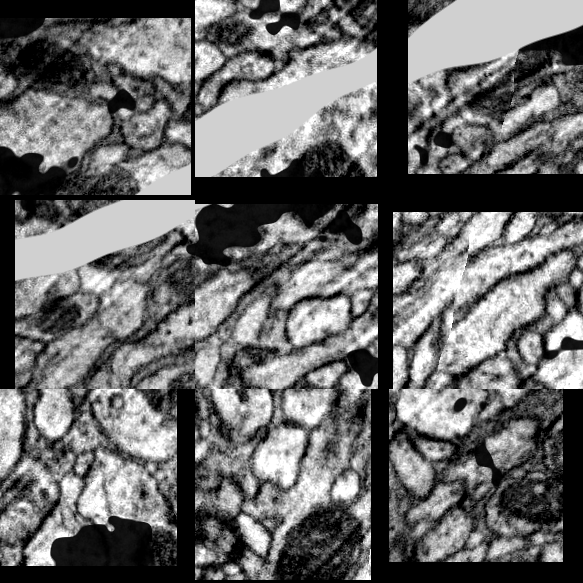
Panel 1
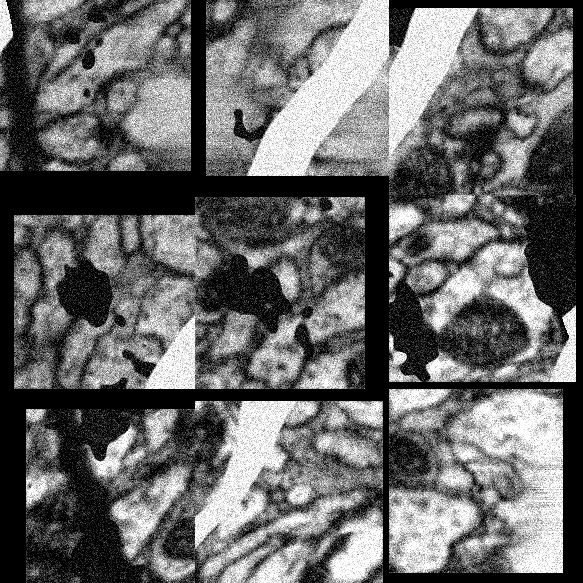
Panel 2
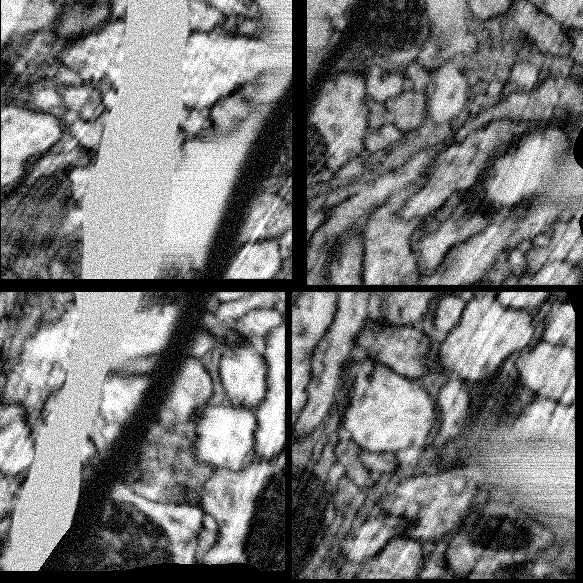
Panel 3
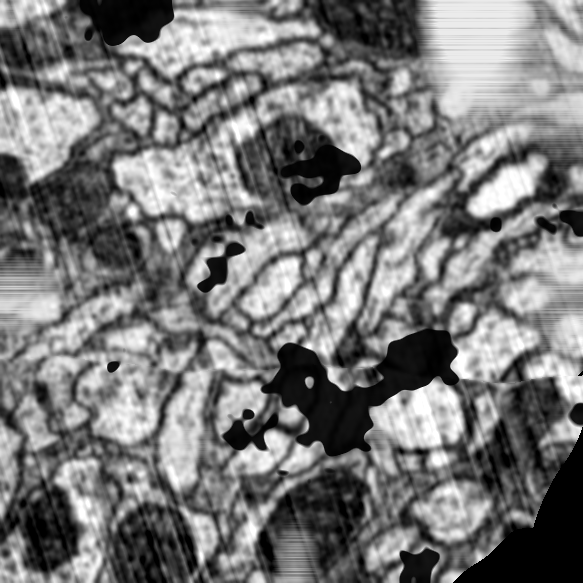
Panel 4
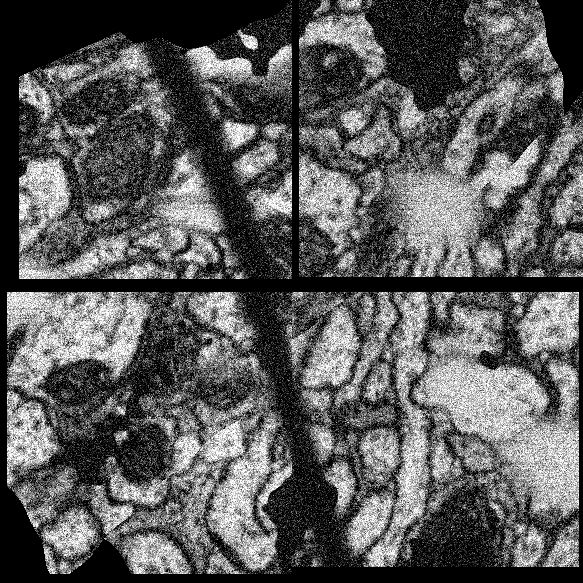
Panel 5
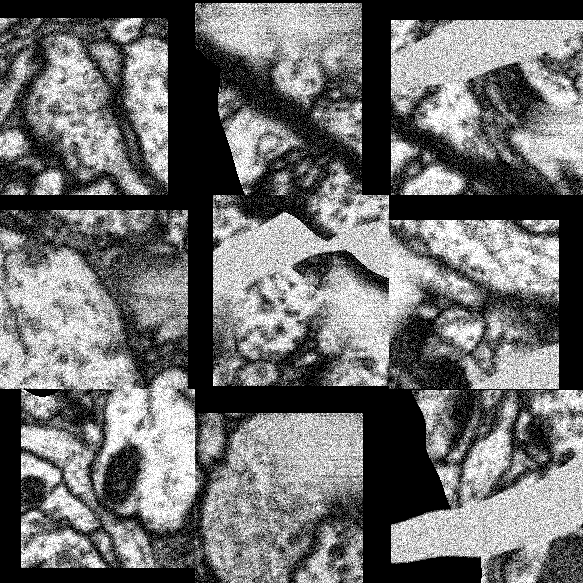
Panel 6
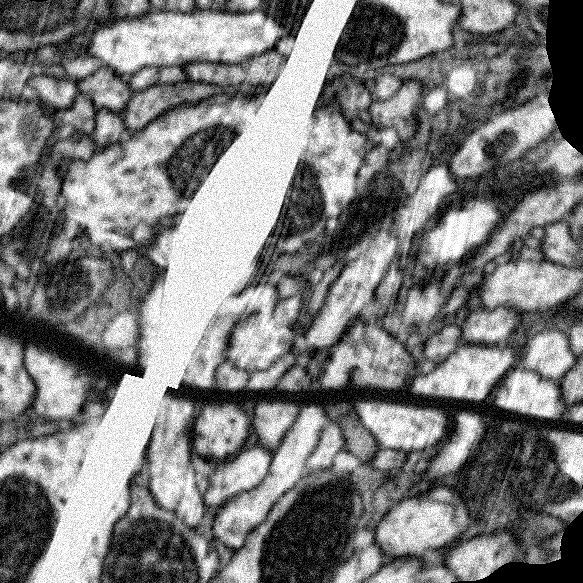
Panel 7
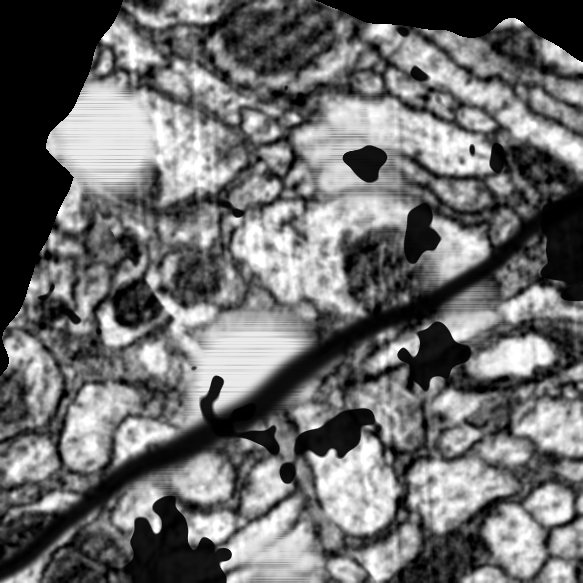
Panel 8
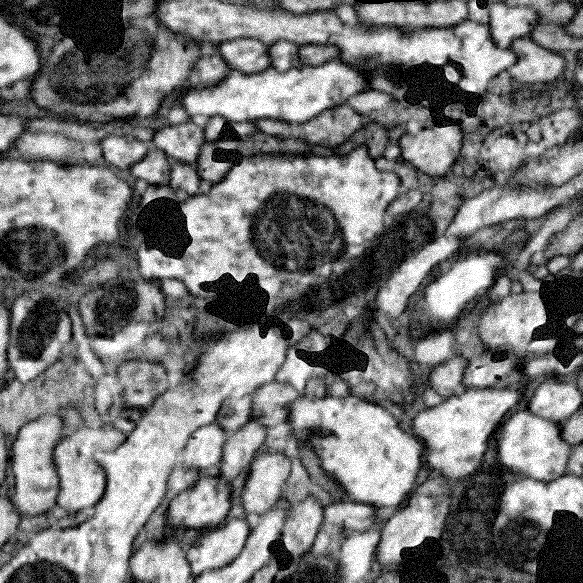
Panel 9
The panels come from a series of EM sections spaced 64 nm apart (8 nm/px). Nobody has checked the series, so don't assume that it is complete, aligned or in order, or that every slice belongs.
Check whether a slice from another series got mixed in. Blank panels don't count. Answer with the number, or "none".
6

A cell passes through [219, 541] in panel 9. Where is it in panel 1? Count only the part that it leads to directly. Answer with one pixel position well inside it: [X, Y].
[278, 459]

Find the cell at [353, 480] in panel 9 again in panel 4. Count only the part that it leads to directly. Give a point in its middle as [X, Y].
[417, 412]

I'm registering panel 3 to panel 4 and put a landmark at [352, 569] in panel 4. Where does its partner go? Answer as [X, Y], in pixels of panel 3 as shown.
[322, 573]

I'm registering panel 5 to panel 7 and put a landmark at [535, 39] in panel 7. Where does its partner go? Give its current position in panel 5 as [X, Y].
[488, 9]

